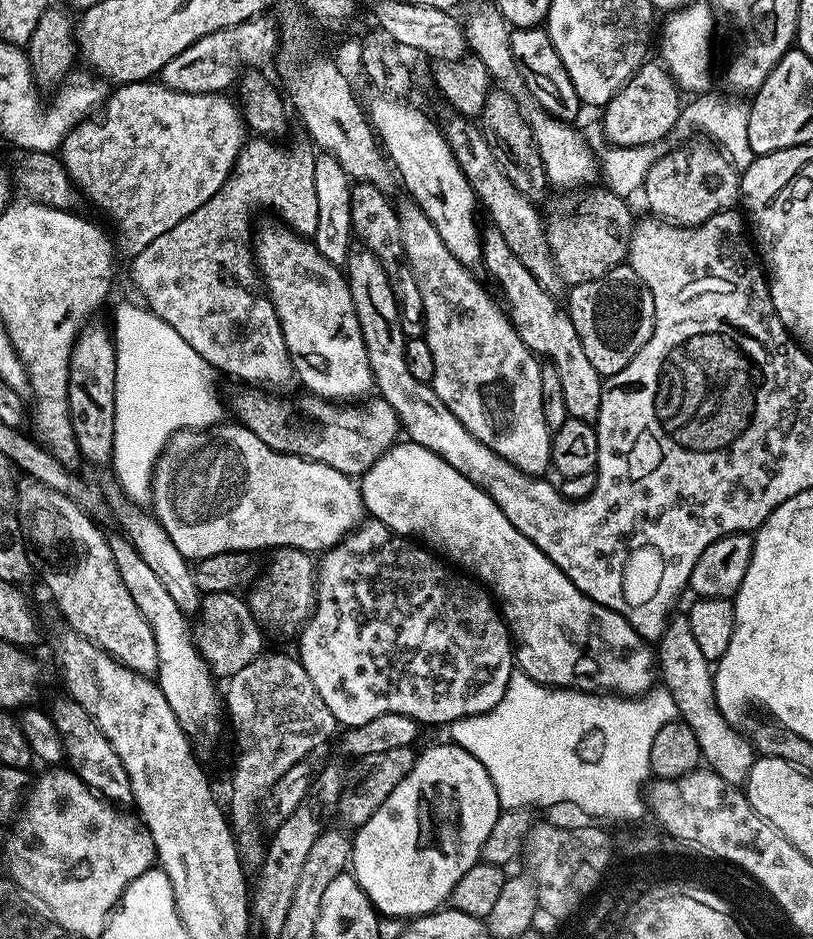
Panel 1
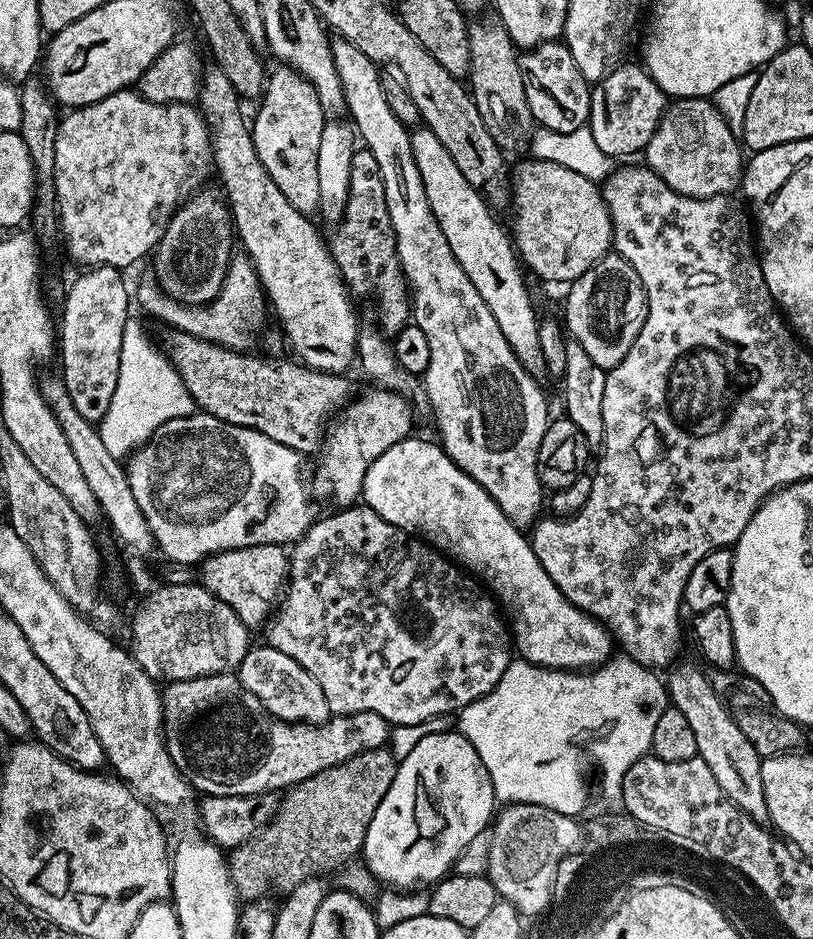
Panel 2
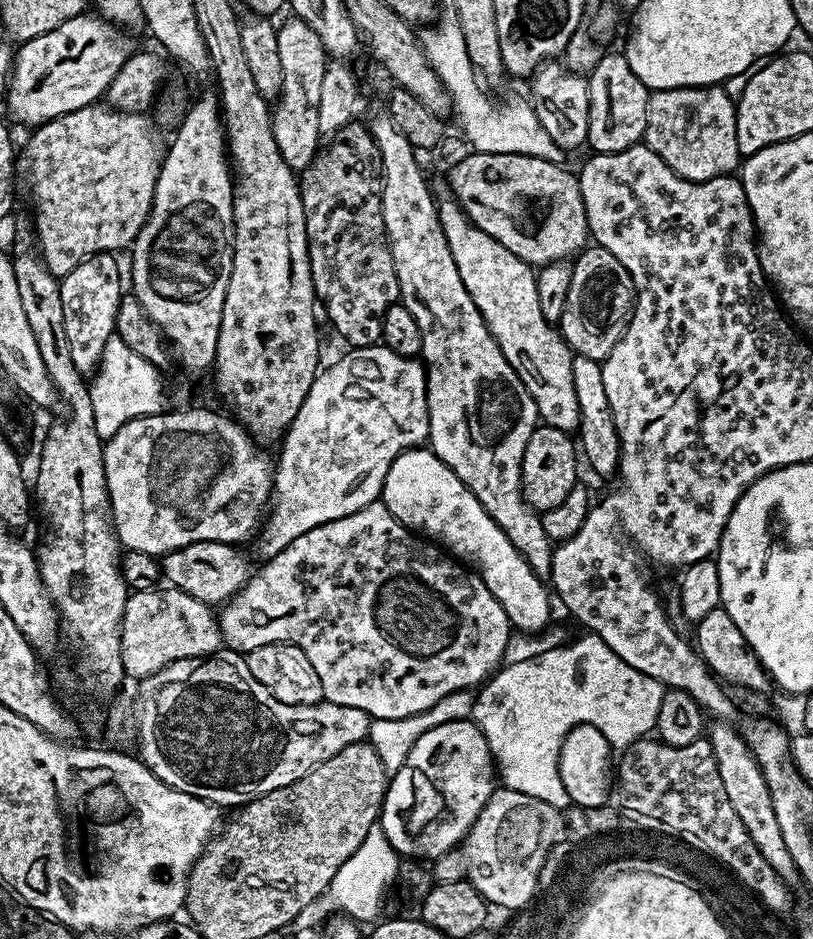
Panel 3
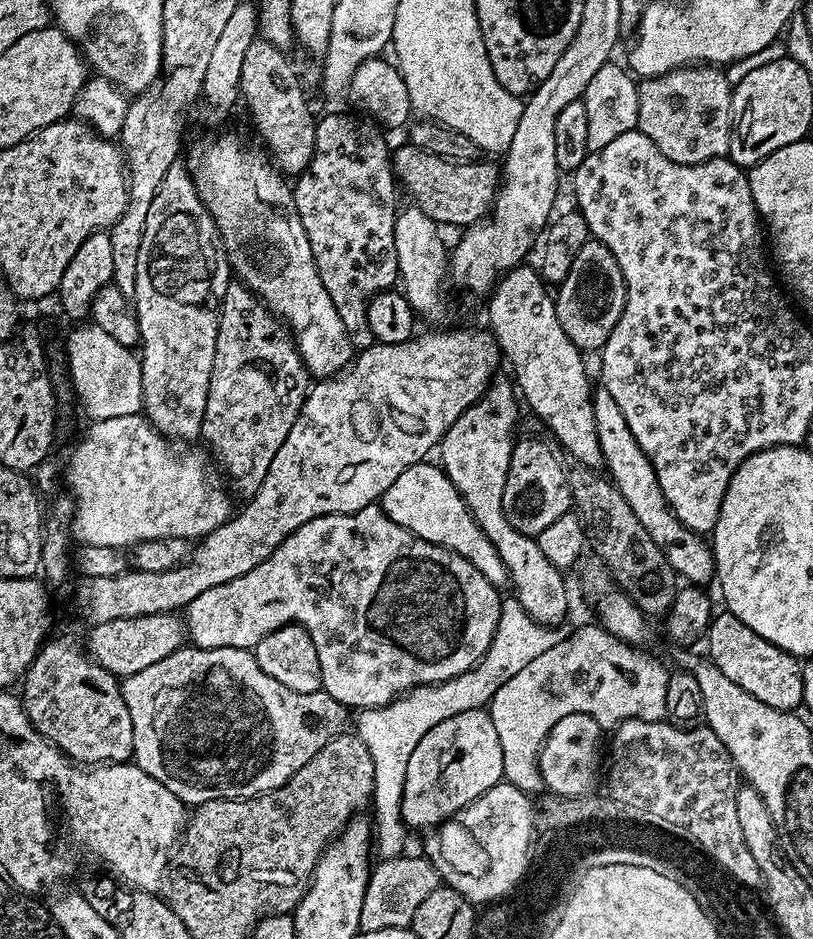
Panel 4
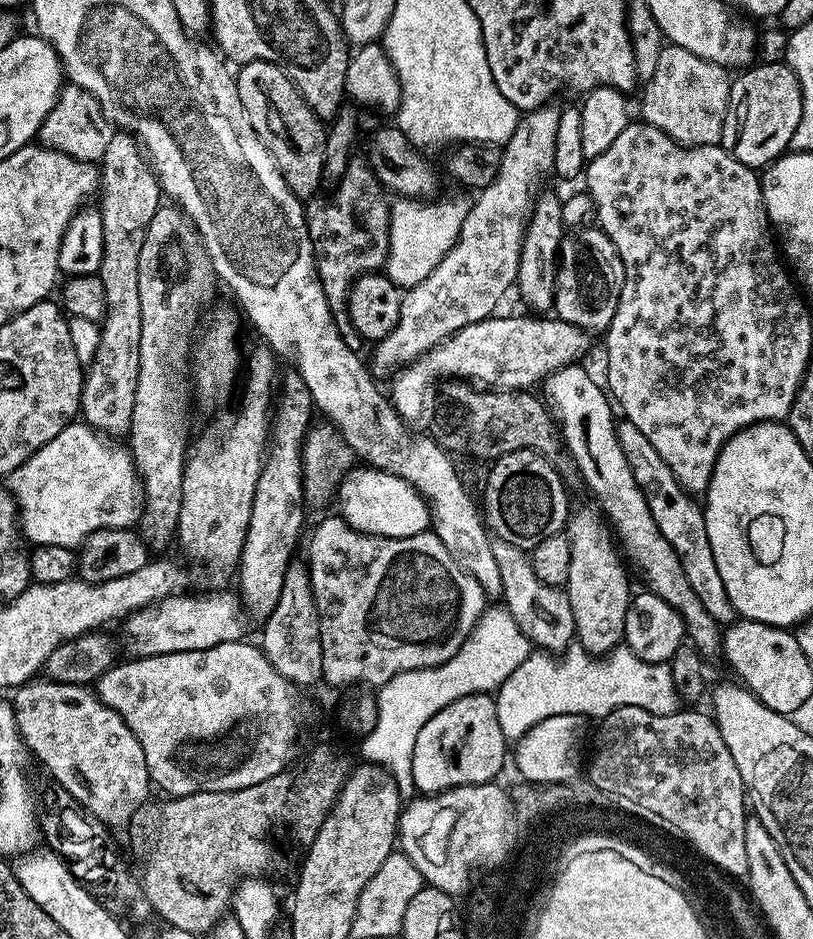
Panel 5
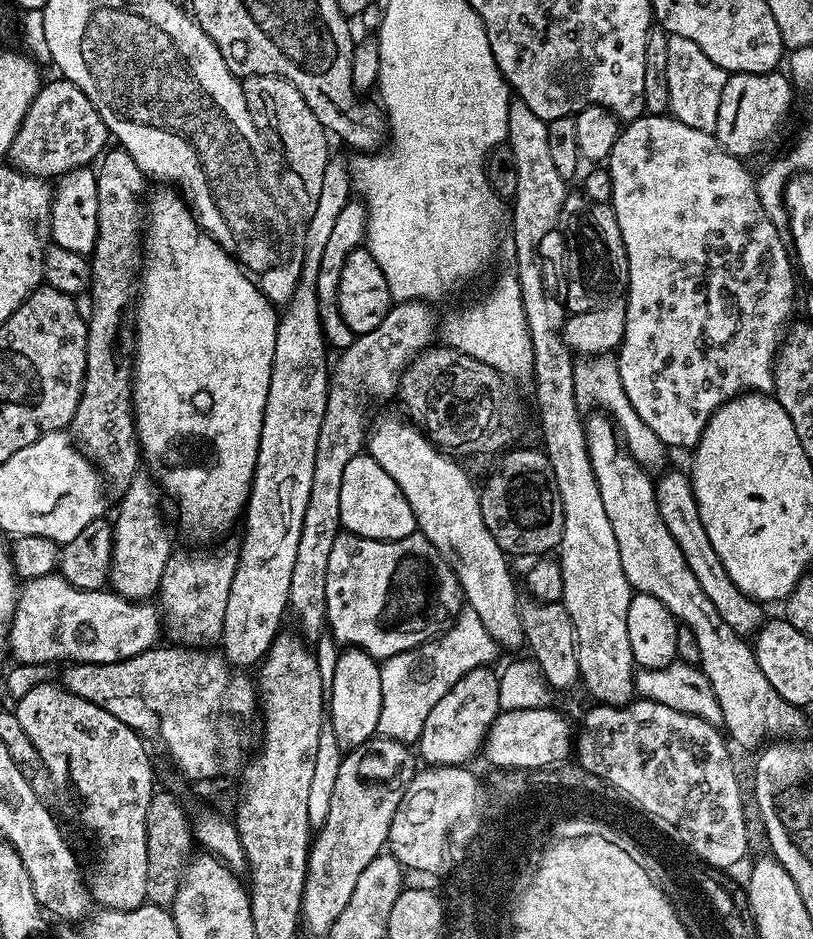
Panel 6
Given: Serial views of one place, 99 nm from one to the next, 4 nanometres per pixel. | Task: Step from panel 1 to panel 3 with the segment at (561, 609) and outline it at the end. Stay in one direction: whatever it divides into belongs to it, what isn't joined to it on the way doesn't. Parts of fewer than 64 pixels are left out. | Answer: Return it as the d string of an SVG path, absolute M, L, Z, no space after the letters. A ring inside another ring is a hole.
M421 446L406 450L390 466L390 474L386 474L386 482L382 493L382 502L398 518L398 522L406 528L415 529L421 537L435 542L445 553L451 554L457 561L463 562L471 571L482 578L486 590L498 598L502 610L506 610L508 623L513 629L524 634L539 634L550 624L548 619L548 592L545 581L536 575L531 566L518 554L514 542L502 534L498 522L486 514L482 502L474 498L474 494L427 447Z

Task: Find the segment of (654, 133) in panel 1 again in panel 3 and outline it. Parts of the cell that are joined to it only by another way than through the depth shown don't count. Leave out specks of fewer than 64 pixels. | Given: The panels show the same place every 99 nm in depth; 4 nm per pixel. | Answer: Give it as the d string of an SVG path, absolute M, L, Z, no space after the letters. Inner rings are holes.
M605 51L591 72L587 73L590 98L590 126L587 147L593 153L617 152L641 143L646 130L646 102L650 91L638 80L625 53Z

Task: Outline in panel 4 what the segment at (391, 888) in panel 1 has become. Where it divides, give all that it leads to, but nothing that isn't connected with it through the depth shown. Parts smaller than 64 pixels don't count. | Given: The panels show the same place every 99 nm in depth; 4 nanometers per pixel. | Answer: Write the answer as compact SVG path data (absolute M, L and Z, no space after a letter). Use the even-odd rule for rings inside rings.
M478 708L454 714L430 729L410 755L402 818L412 830L435 829L503 780L502 742L498 742L491 711Z

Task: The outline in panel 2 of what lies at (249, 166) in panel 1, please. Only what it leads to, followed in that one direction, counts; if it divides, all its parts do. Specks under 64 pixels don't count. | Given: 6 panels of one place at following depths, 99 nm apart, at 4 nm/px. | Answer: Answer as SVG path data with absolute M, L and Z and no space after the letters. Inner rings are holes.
M280 66L277 69L276 73L273 71L267 77L267 84L262 95L264 105L257 110L256 117L251 117L250 120L254 150L258 150L258 158L262 166L266 166L266 174L270 174L270 178L274 178L274 186L278 186L282 194L286 194L290 206L294 206L299 212L312 214L320 207L318 145L322 139L326 113L324 107L318 102L318 94L314 86L301 72L296 72L287 66ZM236 254L228 261L228 273L218 290L218 294L208 304L183 304L167 296L155 279L148 278L134 288L134 300L140 303L142 311L161 320L161 325L177 328L199 340L231 348L234 352L247 353L248 348L260 336L264 320L260 317L260 307L265 307L266 297L260 287L256 267L247 255Z

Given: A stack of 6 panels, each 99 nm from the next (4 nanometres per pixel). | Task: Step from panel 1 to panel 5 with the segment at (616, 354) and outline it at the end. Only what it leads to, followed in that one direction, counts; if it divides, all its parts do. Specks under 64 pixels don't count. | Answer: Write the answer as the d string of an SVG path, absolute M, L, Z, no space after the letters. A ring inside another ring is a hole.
M599 226L581 227L573 236L576 236L573 240L572 237L565 239L558 260L554 312L559 319L586 332L603 333L618 310L624 285L622 258L614 242Z

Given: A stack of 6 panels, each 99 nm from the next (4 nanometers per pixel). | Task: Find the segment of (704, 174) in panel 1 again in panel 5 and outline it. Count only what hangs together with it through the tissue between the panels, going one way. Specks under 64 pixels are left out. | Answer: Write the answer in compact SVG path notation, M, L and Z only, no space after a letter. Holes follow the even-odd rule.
M668 44L662 50L662 58L658 58L654 78L643 85L644 97L640 100L643 123L653 124L685 148L720 144L732 82L729 69L721 64L698 58L698 54L690 54L690 50L682 50L677 44Z

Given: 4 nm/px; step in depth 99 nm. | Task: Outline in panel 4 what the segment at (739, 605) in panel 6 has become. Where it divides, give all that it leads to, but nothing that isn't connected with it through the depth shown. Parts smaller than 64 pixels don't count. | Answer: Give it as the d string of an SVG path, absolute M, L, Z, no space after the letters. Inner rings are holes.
M600 386L593 391L594 426L598 426L598 444L604 459L603 467L616 489L626 498L630 510L634 510L638 522L646 526L646 534L664 551L670 566L681 581L692 586L708 586L713 583L716 574L716 559L712 557L712 545L701 533L691 532L685 524L672 513L666 498L658 486L654 466L650 458L638 446L630 426L626 426L626 414L622 414L618 402L614 402L610 390Z

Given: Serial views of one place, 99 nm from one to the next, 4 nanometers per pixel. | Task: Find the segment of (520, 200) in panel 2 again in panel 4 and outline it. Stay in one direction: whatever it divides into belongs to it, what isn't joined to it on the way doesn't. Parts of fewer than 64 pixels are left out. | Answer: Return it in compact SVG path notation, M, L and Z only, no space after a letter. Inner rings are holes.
M401 143L400 149L390 156L392 174L399 187L412 195L411 203L422 210L437 224L479 224L491 213L492 203L496 201L496 189L500 187L501 169L487 164L481 158L470 164L455 164L449 160L438 158L434 154L426 154L412 144Z

